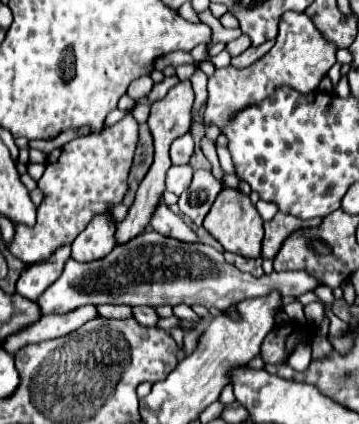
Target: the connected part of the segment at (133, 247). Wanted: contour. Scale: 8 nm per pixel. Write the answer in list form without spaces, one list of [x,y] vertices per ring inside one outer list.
[[[148,231],[144,233],[144,237],[134,237],[130,243],[126,245],[116,245],[114,251],[100,259],[100,261],[92,261],[88,265],[80,265],[78,261],[70,261],[66,263],[62,275],[38,297],[38,307],[40,307],[40,315],[50,315],[50,313],[68,313],[74,311],[82,305],[102,305],[102,303],[124,303],[130,307],[136,305],[148,305],[148,307],[158,307],[158,305],[204,305],[204,307],[216,307],[220,311],[226,311],[228,307],[250,299],[250,297],[262,297],[268,295],[272,289],[278,289],[284,297],[300,297],[308,291],[314,291],[316,287],[320,287],[322,281],[306,271],[286,271],[286,273],[278,273],[272,271],[270,275],[262,275],[262,277],[252,277],[248,273],[240,273],[234,265],[226,263],[224,255],[220,251],[216,251],[214,247],[208,245],[188,245],[170,237],[164,237],[156,231]]]

